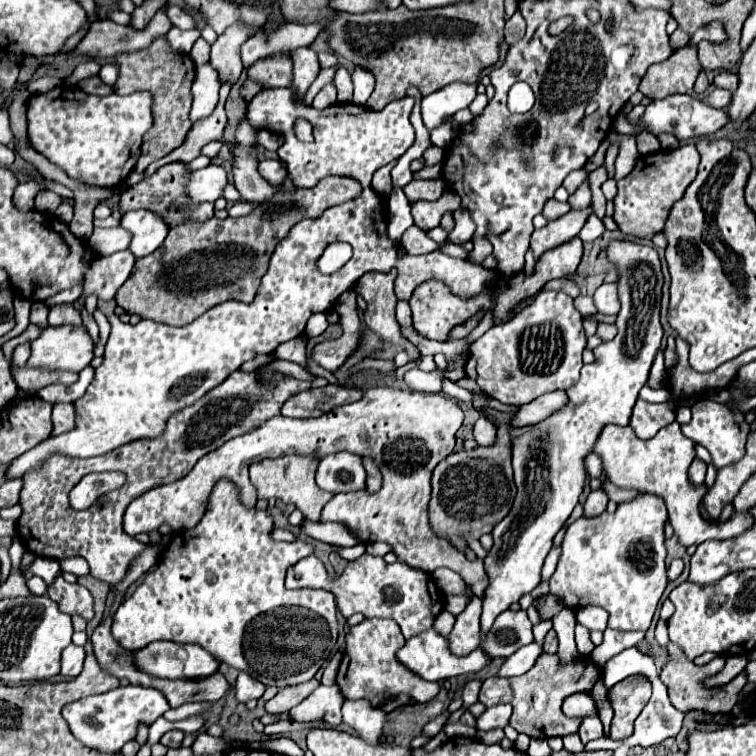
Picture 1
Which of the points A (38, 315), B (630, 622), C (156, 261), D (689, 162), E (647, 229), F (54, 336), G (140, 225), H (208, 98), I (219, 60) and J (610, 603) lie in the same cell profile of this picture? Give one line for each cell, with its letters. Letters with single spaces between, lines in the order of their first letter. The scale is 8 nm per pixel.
A
B J
C
D E
F
G
H
I

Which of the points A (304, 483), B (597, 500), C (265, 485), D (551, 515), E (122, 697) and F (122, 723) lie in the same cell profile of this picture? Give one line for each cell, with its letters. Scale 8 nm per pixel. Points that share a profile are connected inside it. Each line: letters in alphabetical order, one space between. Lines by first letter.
A C
B
D
E F

